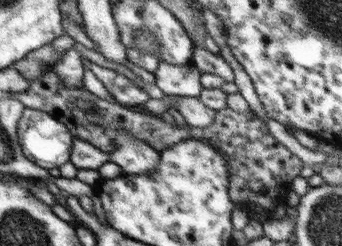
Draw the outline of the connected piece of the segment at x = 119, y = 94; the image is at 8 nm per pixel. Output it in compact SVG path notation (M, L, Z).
M82 55L81 59L83 66L89 67L119 105L138 108L145 101L149 101L149 95L133 83L131 79L127 79L125 75L121 75L121 73L111 71L111 69L105 67L99 67L99 65L91 63L85 55Z

